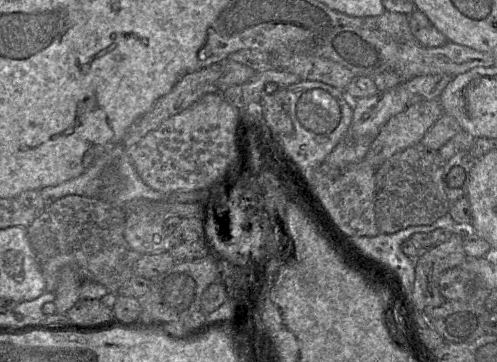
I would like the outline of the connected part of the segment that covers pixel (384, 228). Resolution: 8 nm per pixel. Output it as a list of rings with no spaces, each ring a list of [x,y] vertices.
[[[419,142],[394,154],[376,169],[375,217],[380,233],[393,234],[411,226],[431,225],[449,213],[451,203],[443,188],[446,162],[439,151],[430,150]]]

